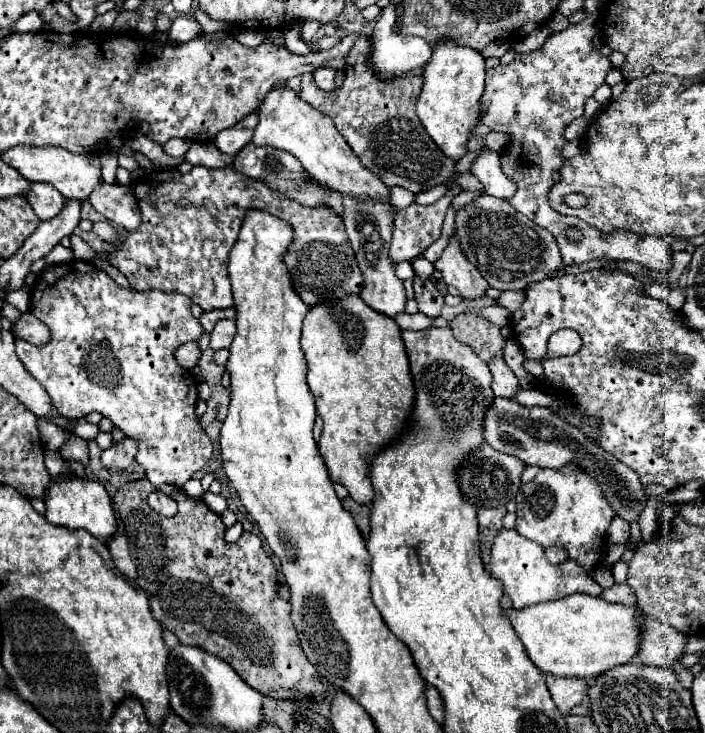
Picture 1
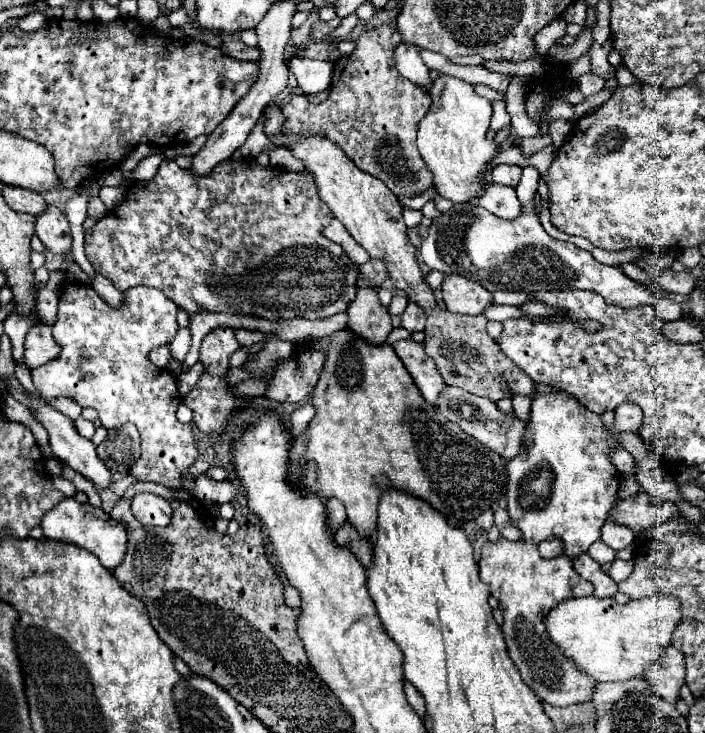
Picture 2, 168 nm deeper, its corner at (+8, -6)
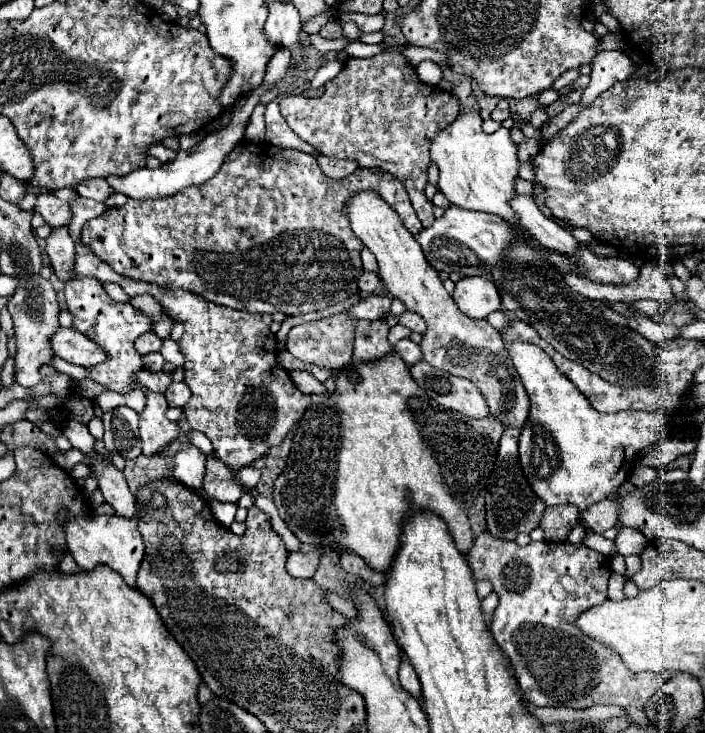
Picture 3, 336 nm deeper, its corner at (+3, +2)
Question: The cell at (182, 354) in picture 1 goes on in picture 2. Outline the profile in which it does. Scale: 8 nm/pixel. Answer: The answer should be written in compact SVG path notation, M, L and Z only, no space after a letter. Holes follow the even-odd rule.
M168 346L154 348L152 352L148 352L148 360L152 360L152 364L156 364L158 368L166 368L170 360L170 348Z

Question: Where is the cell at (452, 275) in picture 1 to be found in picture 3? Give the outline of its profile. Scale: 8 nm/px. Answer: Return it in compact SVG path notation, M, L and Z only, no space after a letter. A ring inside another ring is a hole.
M467 276L455 284L453 300L457 308L471 318L487 318L501 308L501 296L493 280L481 276Z

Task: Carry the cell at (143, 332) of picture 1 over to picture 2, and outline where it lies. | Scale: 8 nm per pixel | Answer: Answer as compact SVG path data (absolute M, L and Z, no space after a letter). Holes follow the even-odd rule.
M68 282L62 286L60 302L58 302L58 320L52 326L52 334L56 342L62 346L62 354L52 360L50 364L34 368L32 382L34 386L46 396L46 398L72 398L82 408L90 406L98 410L100 422L104 428L118 428L126 422L136 424L140 432L140 444L142 444L142 456L132 466L132 474L138 482L156 482L168 488L182 488L182 476L188 472L188 468L196 462L198 450L192 434L190 424L180 424L176 420L176 408L182 402L180 392L176 388L176 380L170 372L156 368L148 360L148 352L156 346L170 344L172 338L178 332L176 324L176 312L178 306L166 298L160 290L148 288L148 286L136 286L130 290L128 306L124 308L110 308L96 292L94 288L82 286L78 282Z

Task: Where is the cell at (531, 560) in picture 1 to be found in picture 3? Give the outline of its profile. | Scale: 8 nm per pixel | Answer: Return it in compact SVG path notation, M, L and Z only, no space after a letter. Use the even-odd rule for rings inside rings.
M483 532L475 538L473 542L473 548L469 550L467 554L467 564L471 566L473 570L473 576L477 580L489 580L499 596L499 606L493 614L493 622L491 622L491 632L493 632L493 638L497 640L497 644L501 646L501 650L507 654L507 658L511 660L511 666L515 670L515 676L517 676L517 682L523 690L523 696L527 702L531 702L533 706L567 706L567 708L589 708L589 706L595 706L595 704L615 704L615 706L621 706L621 708L645 708L645 702L653 696L653 692L657 692L657 688L669 678L669 672L663 672L663 674L655 674L655 672L629 672L621 660L617 660L617 654L615 652L609 652L609 648L601 648L601 644L597 644L595 640L589 640L585 634L581 634L573 622L575 622L575 616L579 616L583 610L591 608L591 606L597 606L601 604L605 598L607 598L607 580L609 580L609 560L605 556L601 556L599 552L587 548L587 546L573 546L571 542L561 542L561 544L553 544L553 542L545 542L545 540L539 540L539 542L529 542L527 546L519 546L511 540L503 540L503 538L495 538L491 532Z

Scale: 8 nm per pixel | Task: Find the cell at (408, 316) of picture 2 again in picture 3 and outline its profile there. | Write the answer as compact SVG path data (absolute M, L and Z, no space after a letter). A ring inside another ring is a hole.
M403 312L401 316L399 316L399 324L403 324L403 326L407 326L407 328L411 328L413 332L425 332L425 328L427 328L427 324L425 324L425 320L417 314L417 312Z

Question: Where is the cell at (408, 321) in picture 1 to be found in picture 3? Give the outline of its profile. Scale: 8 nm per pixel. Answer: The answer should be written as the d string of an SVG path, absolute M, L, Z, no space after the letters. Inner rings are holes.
M397 324L397 326L393 326L393 328L389 330L389 344L395 346L401 338L409 338L409 336L411 336L411 330L405 328L405 326L401 326L401 324Z

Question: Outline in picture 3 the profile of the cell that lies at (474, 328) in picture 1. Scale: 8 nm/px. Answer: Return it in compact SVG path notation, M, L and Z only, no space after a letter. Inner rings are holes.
M361 190L345 202L345 214L355 236L375 254L379 262L379 276L391 296L399 298L407 310L421 314L427 322L427 332L421 340L423 360L453 376L471 380L485 396L491 412L503 424L523 428L529 414L529 396L519 374L513 368L511 356L499 338L499 332L487 320L473 320L465 316L443 288L437 270L425 260L415 236L403 226L399 214L373 190Z

